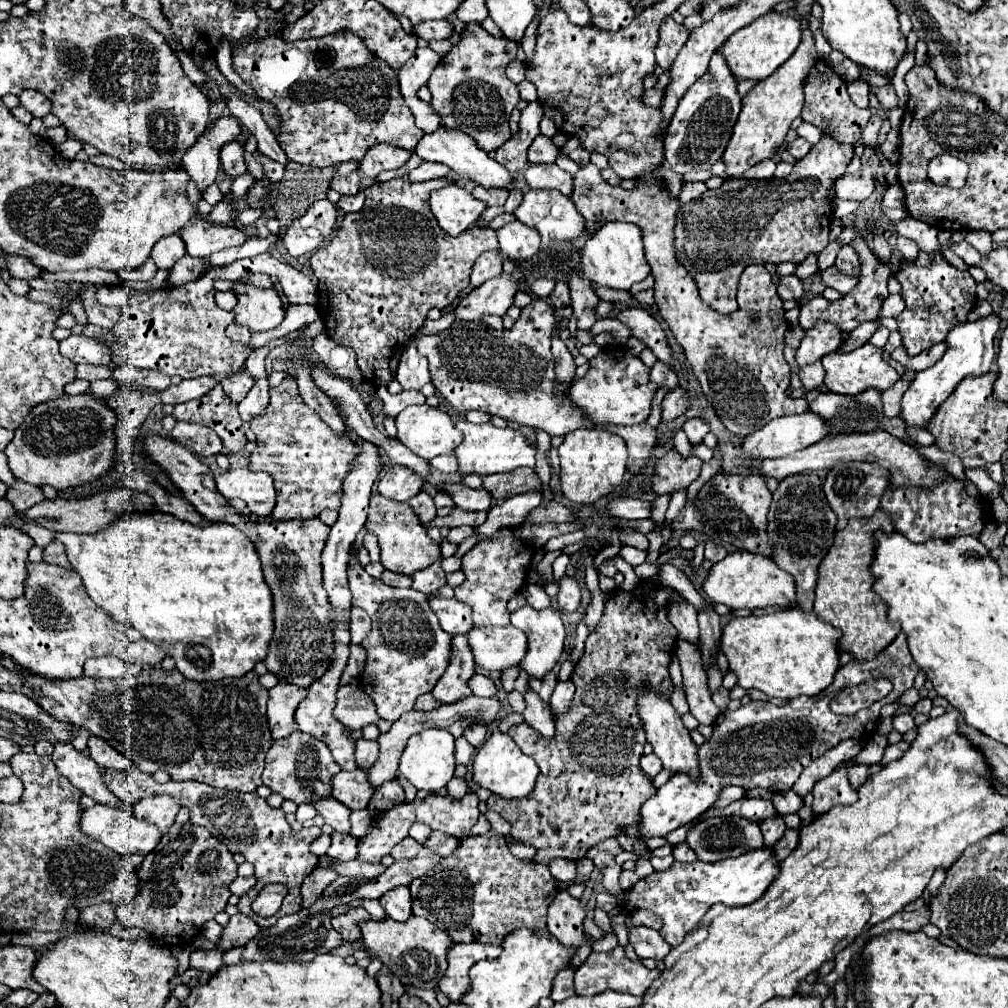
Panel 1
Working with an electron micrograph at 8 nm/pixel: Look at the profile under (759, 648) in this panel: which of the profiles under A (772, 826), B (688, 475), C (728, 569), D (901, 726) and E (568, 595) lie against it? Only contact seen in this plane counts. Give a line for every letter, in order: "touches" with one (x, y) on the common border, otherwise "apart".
A: apart
B: apart
C: touches (786, 607)
D: apart
E: apart

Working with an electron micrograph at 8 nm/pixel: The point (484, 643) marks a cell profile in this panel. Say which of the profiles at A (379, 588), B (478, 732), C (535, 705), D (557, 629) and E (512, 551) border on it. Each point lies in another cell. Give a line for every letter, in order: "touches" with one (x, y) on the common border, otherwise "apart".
A: apart
B: apart
C: apart
D: touches (524, 635)
E: touches (492, 625)

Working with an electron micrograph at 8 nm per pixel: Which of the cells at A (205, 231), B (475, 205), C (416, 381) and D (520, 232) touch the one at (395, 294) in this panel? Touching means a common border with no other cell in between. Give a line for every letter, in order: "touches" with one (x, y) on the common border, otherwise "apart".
A: apart
B: touches (436, 218)
C: touches (401, 355)
D: touches (497, 239)

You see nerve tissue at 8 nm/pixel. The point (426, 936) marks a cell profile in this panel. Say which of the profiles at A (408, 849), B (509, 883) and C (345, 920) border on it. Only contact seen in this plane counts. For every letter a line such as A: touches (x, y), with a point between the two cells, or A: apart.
A: apart
B: touches (436, 925)
C: touches (359, 929)

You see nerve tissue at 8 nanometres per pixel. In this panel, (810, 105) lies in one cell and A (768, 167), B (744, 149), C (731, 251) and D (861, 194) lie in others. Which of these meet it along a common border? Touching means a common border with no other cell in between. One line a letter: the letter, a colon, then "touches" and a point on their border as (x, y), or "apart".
A: apart
B: touches (803, 87)
C: touches (836, 138)
D: apart

